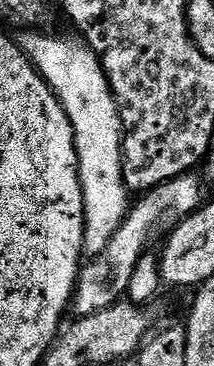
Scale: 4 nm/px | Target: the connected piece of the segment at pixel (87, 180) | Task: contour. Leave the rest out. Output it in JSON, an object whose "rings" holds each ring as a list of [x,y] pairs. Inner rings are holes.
{"rings":[[[103,68],[101,69],[44,69],[47,81],[54,81],[54,92],[56,95],[62,95],[60,102],[64,104],[64,109],[68,113],[68,118],[72,120],[72,125],[78,125],[78,131],[76,133],[76,153],[80,156],[80,182],[84,188],[84,216],[86,218],[86,249],[89,254],[99,254],[100,250],[107,245],[108,240],[115,235],[119,227],[125,221],[125,218],[129,214],[130,201],[128,203],[128,197],[130,198],[130,190],[127,185],[124,184],[124,158],[122,156],[122,109],[118,104],[115,97],[112,96],[112,89],[108,85],[108,78],[104,75]]]}

